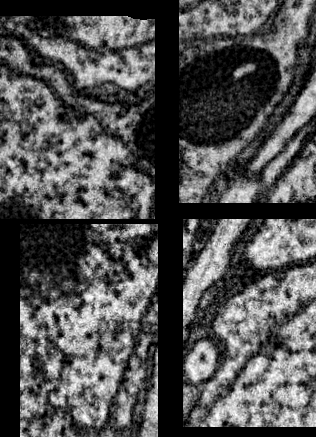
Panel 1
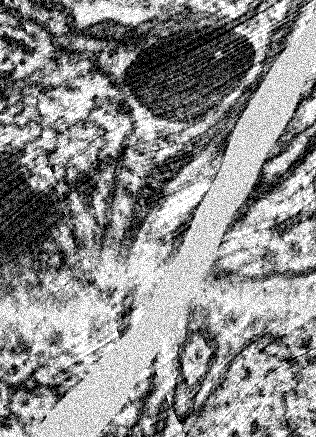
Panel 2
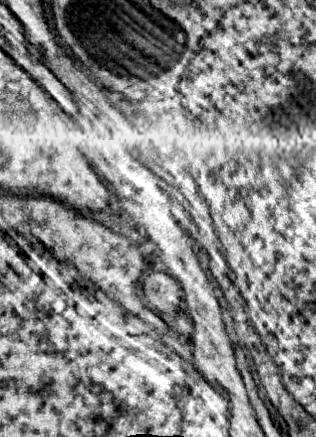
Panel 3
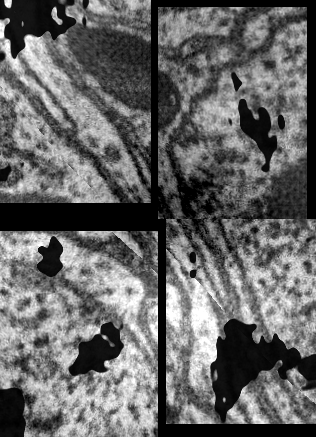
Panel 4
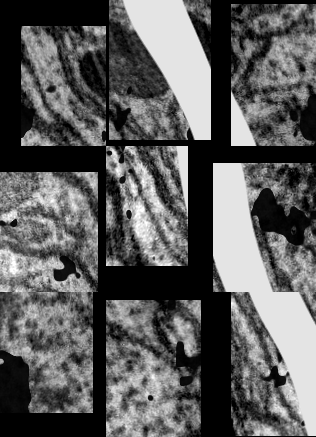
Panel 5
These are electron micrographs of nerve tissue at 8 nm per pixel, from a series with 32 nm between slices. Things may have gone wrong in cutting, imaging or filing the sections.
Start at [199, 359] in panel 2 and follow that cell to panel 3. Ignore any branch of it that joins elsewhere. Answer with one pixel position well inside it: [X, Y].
[163, 295]

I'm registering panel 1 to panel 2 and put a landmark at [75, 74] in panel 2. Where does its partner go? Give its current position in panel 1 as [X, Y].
[86, 136]

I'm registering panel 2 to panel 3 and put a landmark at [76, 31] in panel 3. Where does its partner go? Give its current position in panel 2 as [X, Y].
[241, 68]

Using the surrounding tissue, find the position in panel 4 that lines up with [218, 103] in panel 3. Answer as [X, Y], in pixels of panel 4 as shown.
[214, 177]

